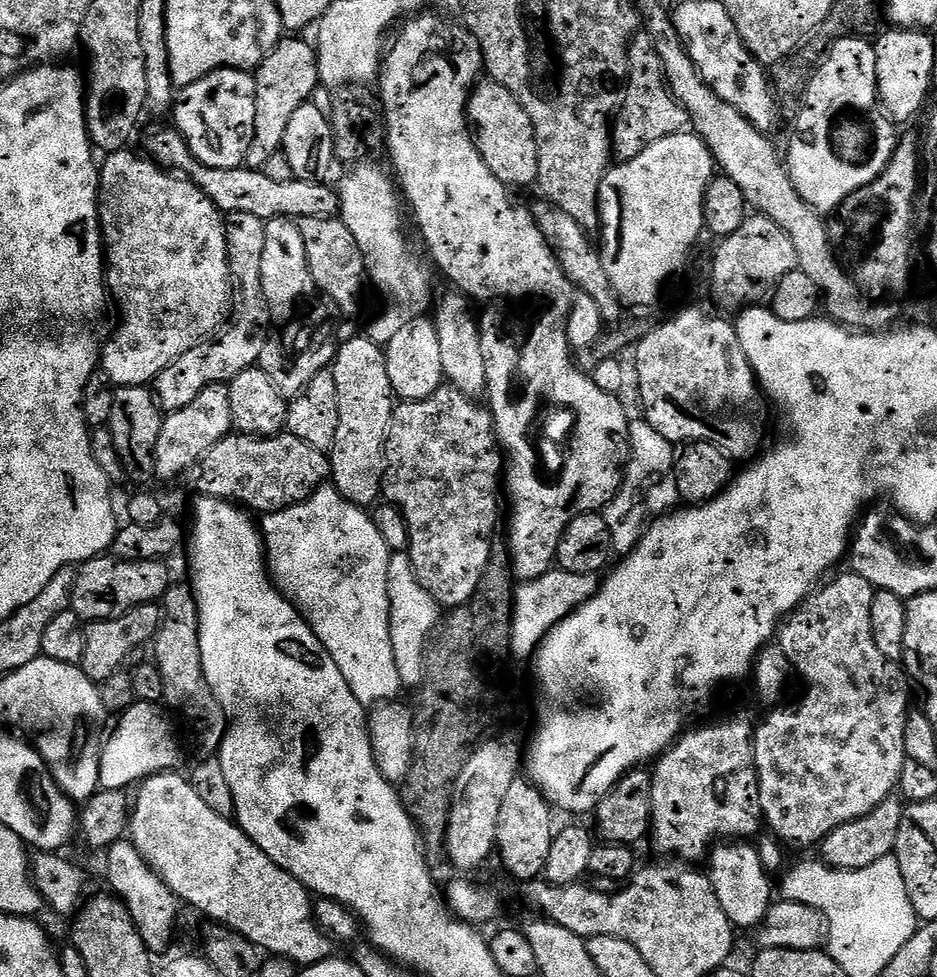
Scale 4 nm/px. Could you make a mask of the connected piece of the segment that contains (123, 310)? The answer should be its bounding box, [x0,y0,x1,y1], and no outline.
[100,150,232,388]

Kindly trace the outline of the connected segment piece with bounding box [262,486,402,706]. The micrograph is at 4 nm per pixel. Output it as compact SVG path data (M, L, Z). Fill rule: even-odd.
M325 486L319 488L313 496L290 506L286 510L269 512L262 520L262 535L266 547L266 559L275 583L294 601L301 613L306 614L306 619L312 626L312 633L320 639L322 646L334 658L334 666L342 670L342 678L346 678L346 686L350 686L350 694L358 698L358 702L365 706L383 704L385 700L396 700L399 692L402 691L400 675L394 666L394 646L390 642L390 562L393 558L392 549L386 546L386 538L378 530L375 519L365 509L357 504L352 504L335 486Z

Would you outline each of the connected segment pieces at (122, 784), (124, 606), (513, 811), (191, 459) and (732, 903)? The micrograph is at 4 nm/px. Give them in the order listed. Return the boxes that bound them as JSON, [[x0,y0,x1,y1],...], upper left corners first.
[[100,702,180,790],[71,554,170,622],[495,778,554,882],[155,384,234,480],[706,838,774,929]]

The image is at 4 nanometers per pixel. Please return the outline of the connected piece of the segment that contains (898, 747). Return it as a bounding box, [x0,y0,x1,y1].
[752,570,910,845]

